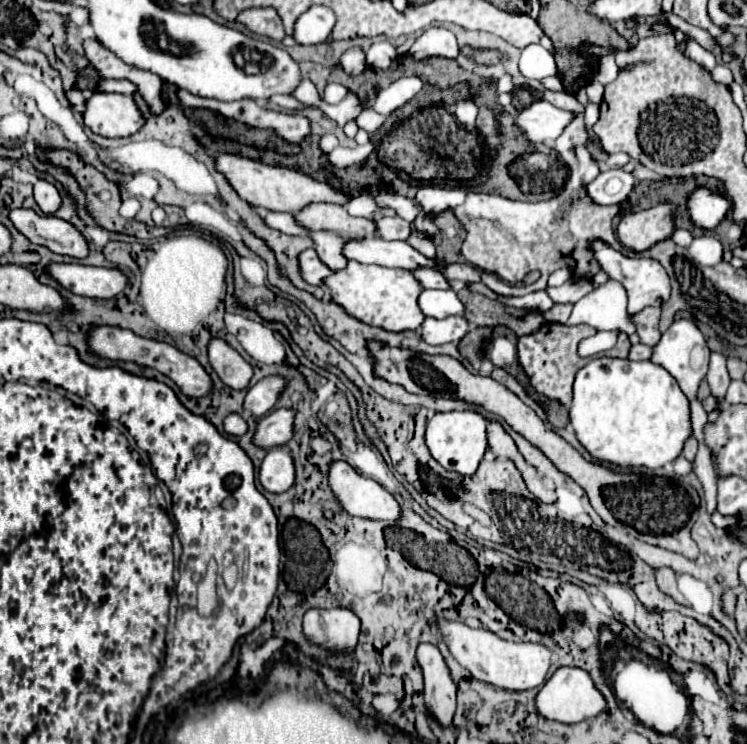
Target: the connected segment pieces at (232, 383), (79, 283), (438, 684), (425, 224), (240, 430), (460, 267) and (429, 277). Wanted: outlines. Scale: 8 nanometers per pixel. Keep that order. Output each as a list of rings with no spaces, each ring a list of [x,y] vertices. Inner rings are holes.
[[[209,339],[207,343],[209,363],[219,379],[231,389],[245,389],[253,377],[251,365],[223,339]]]
[[[49,263],[45,267],[47,275],[53,277],[63,289],[95,299],[111,299],[121,293],[127,285],[127,277],[117,269],[107,267],[87,267],[77,263]]]
[[[420,643],[416,659],[424,678],[424,698],[427,711],[441,727],[451,727],[455,715],[455,683],[439,649],[431,643]]]
[[[419,215],[415,219],[415,225],[417,225],[419,233],[423,233],[427,237],[433,237],[433,233],[437,233],[437,229],[433,229],[433,219],[429,215]]]
[[[231,413],[227,419],[225,419],[225,433],[229,435],[243,435],[247,431],[247,421],[245,417],[237,415],[237,413]]]
[[[451,263],[447,265],[447,279],[459,281],[479,281],[481,271],[469,263]]]
[[[419,267],[419,269],[413,269],[411,271],[413,277],[425,287],[425,289],[449,289],[445,277],[435,271],[435,269],[429,269],[429,267]]]

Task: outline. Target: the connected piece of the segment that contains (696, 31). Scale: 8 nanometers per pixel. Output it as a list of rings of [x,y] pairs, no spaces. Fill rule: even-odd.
[[[661,13],[659,19],[661,19],[661,21],[669,21],[673,27],[681,29],[685,35],[691,35],[691,37],[693,37],[701,47],[705,47],[707,51],[711,51],[711,53],[719,53],[719,51],[721,51],[721,47],[715,45],[715,41],[711,39],[711,35],[709,35],[707,31],[703,31],[703,29],[699,29],[699,27],[695,27],[695,25],[689,25],[685,19],[681,19],[681,17],[673,15],[673,13]]]

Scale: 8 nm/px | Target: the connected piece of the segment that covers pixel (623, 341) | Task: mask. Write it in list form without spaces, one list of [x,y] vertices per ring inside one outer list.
[[[621,333],[617,345],[615,345],[613,349],[609,349],[605,355],[607,355],[607,357],[621,357],[621,359],[627,359],[627,355],[629,355],[629,347],[631,347],[629,337],[627,337],[625,333]]]

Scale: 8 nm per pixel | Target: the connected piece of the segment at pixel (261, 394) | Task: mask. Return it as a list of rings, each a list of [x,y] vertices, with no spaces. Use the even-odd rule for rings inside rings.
[[[277,375],[265,377],[259,383],[255,383],[245,395],[245,403],[243,403],[245,413],[253,415],[253,417],[267,415],[273,409],[275,401],[281,395],[281,391],[285,389],[285,385],[287,385],[285,379],[281,379]]]

